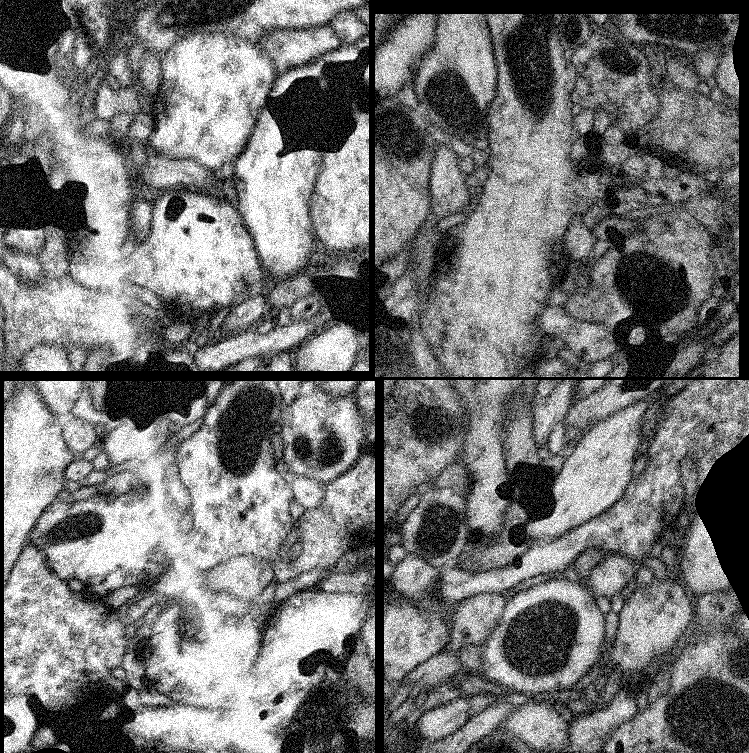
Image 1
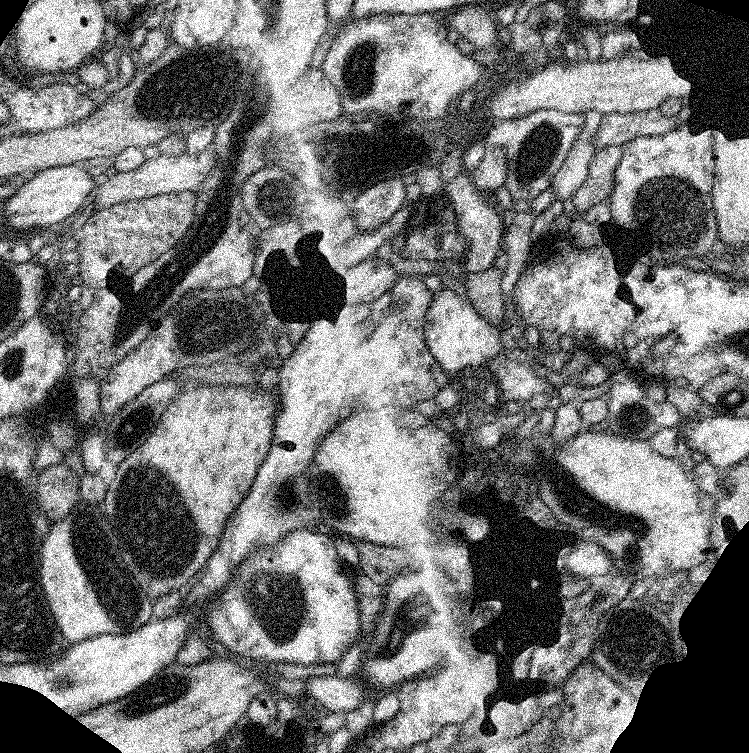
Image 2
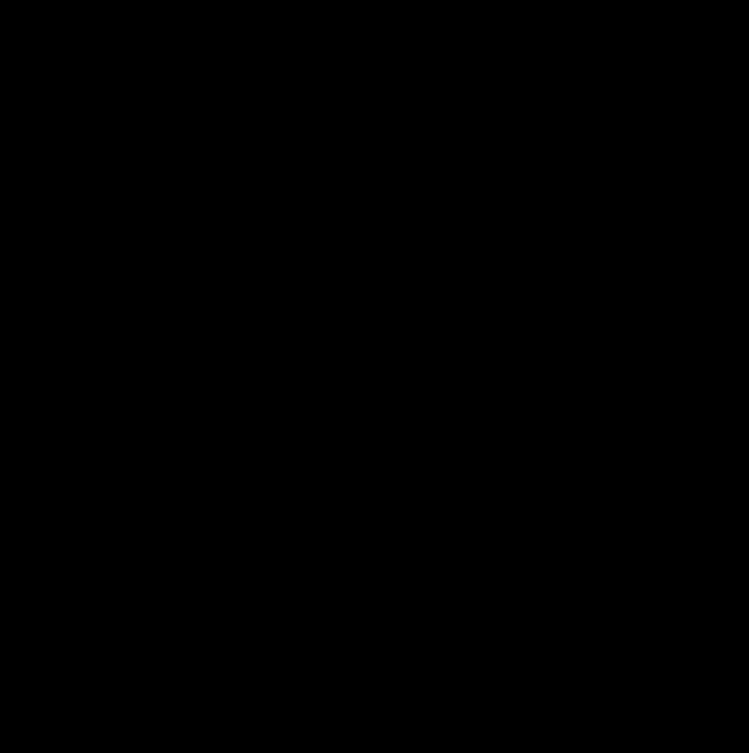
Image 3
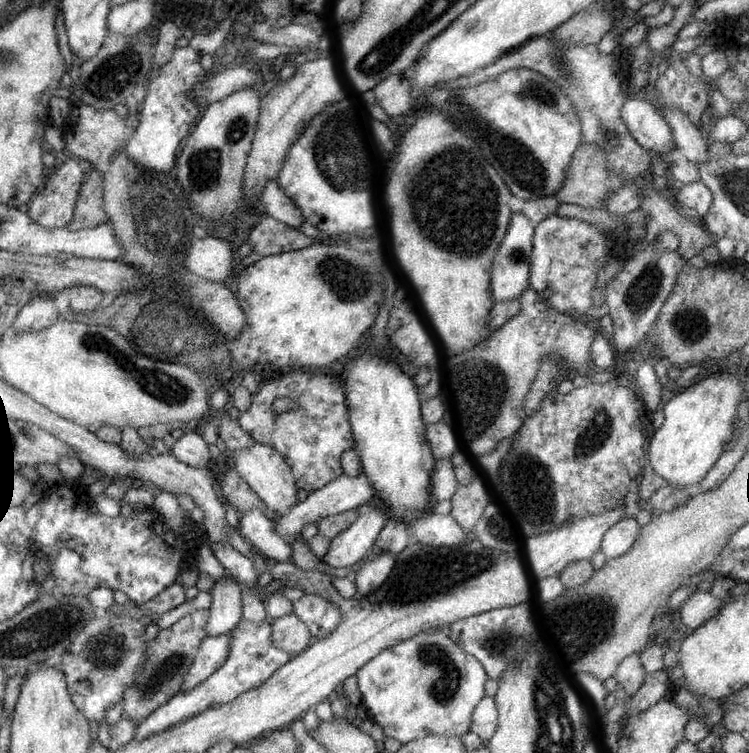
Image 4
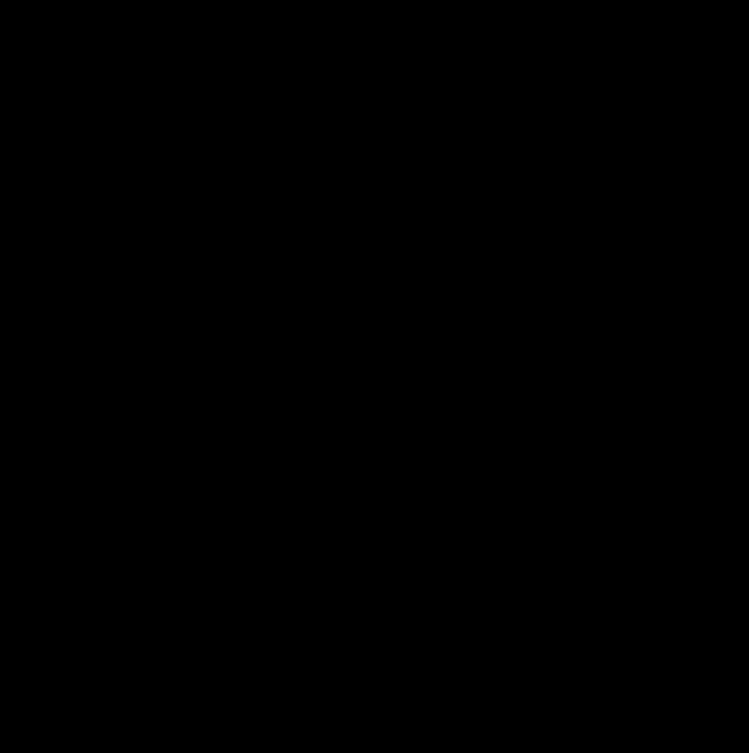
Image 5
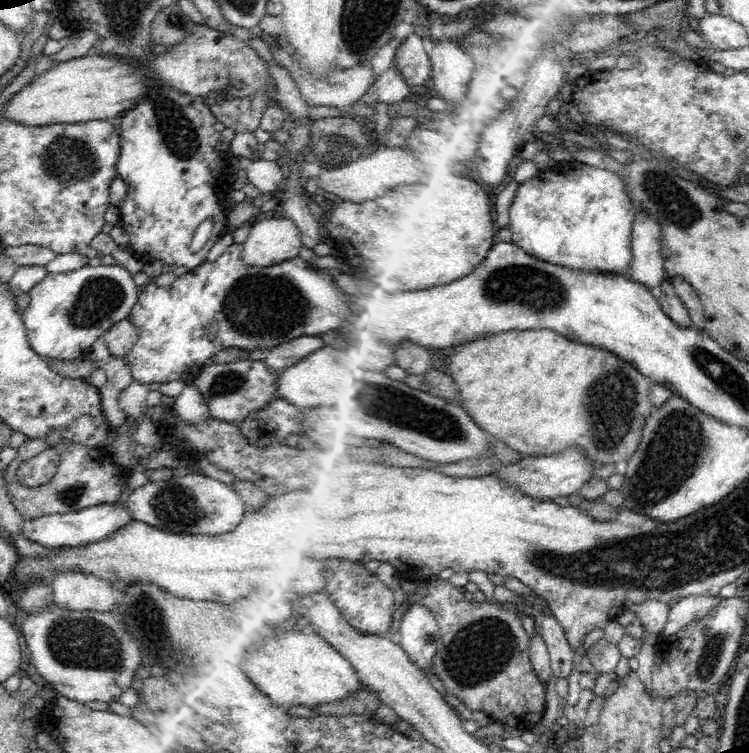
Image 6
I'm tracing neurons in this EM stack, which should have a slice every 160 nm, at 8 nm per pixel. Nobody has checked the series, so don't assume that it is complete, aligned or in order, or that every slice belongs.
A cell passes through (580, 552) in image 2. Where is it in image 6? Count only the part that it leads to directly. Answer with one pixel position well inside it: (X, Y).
(411, 60)

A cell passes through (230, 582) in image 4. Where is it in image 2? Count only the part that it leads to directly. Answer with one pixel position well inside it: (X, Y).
(571, 172)

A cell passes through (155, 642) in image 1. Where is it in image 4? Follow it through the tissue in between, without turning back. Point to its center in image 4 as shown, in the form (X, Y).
(254, 658)

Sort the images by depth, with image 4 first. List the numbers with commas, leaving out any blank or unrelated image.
4, 2, 6, 1

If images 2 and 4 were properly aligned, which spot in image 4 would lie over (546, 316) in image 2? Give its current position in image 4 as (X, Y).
(182, 506)

